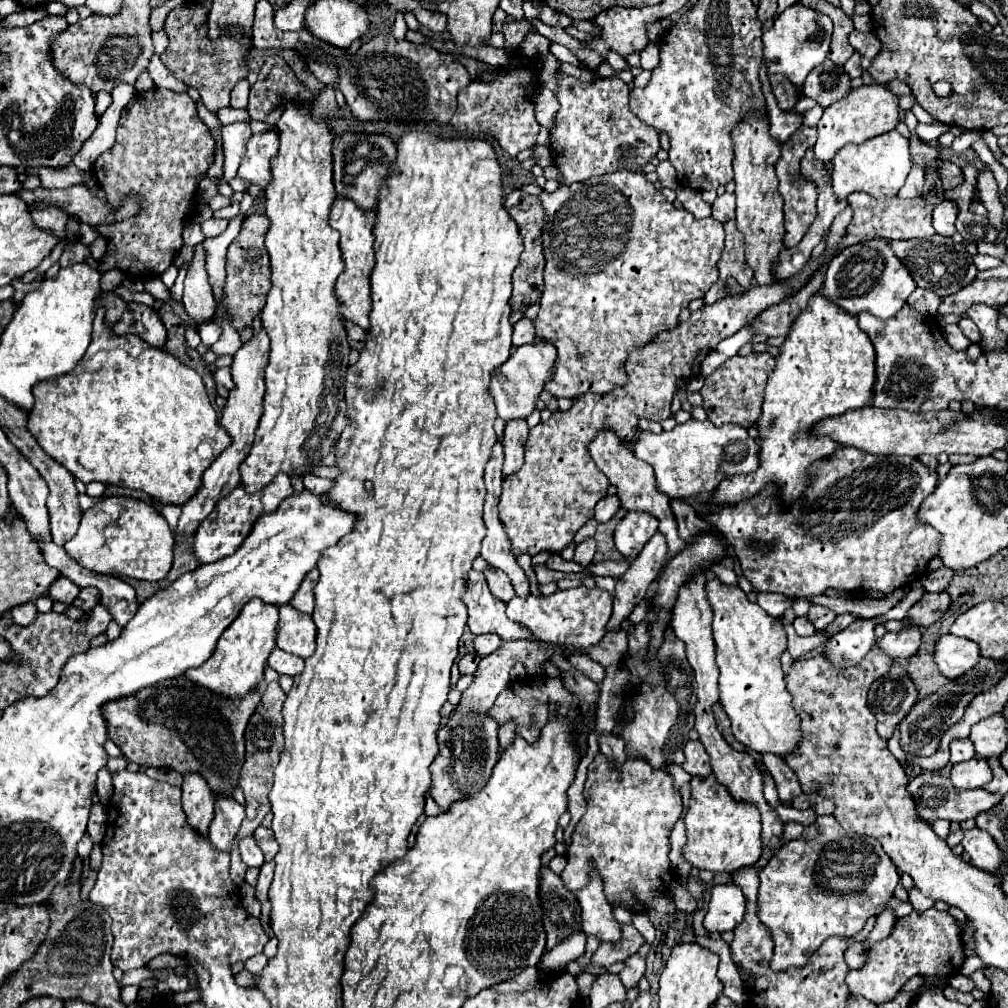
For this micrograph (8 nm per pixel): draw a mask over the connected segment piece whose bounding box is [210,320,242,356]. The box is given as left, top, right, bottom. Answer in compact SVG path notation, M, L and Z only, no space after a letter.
M224 320L224 324L222 324L222 336L220 336L220 340L210 350L216 352L218 356L222 356L222 354L230 354L232 356L240 346L242 346L242 340L240 340L238 332L230 326L228 320Z

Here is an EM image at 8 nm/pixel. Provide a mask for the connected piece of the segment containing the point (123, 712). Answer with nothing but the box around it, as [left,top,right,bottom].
[104,678,260,796]

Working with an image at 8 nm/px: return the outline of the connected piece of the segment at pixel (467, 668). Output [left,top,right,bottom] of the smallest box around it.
[458,652,480,674]

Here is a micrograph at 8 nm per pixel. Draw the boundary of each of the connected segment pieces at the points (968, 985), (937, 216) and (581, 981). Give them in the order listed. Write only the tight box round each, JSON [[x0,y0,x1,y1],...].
[[948,974,974,992],[934,200,956,236],[576,972,597,999]]

